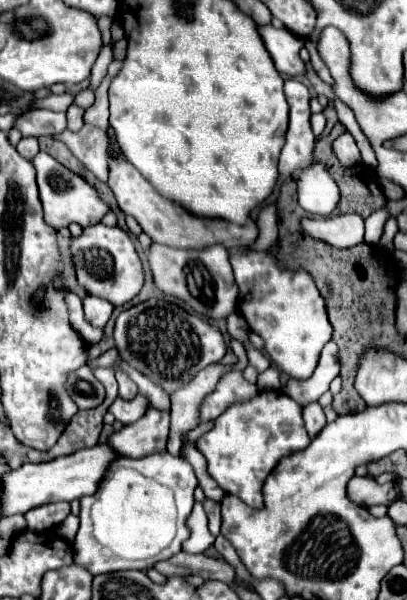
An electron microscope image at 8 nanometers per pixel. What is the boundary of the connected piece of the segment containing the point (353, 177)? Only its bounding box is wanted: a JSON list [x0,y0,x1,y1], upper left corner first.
[314,123,387,219]

